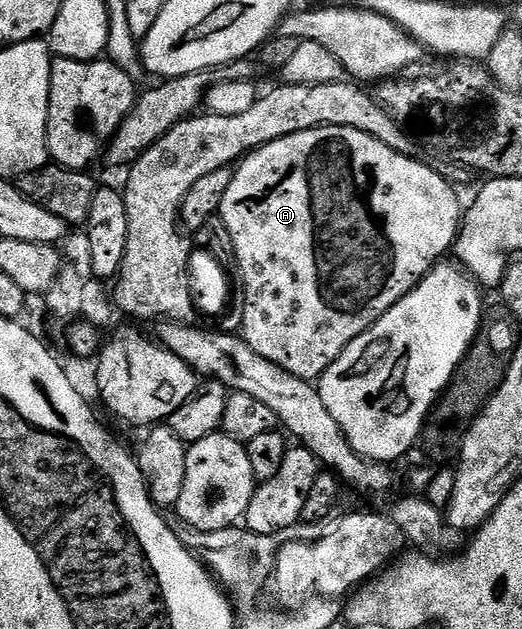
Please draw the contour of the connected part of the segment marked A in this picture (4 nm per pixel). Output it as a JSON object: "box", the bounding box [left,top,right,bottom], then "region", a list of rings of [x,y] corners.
{"box":[218,127,462,380],"region":[[[349,127],[306,129],[302,133],[270,141],[270,145],[255,148],[239,160],[232,172],[230,189],[226,189],[226,197],[222,197],[218,217],[226,229],[230,229],[230,241],[234,241],[234,263],[240,266],[239,282],[244,289],[242,337],[250,349],[266,357],[266,361],[282,365],[282,369],[286,369],[286,373],[294,373],[294,377],[319,380],[325,369],[334,365],[334,361],[342,357],[342,353],[359,335],[370,330],[397,301],[406,297],[432,272],[432,268],[447,256],[444,255],[447,251],[449,254],[453,250],[456,237],[460,234],[462,203],[460,207],[457,188],[441,172],[440,175],[434,168],[419,163],[416,157],[403,155],[400,151],[390,149],[390,145],[382,145],[382,141],[370,137],[370,133]]]}

